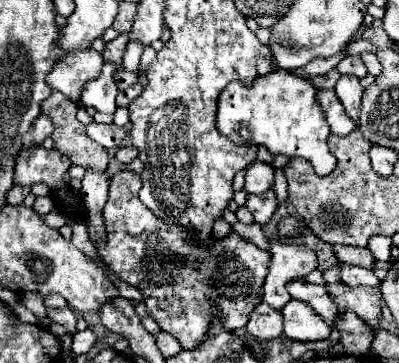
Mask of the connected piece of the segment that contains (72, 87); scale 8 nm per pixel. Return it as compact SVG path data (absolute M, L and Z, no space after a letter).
M95 50L89 52L73 52L73 56L65 56L55 62L55 68L47 76L47 84L53 90L63 92L69 100L79 100L83 86L101 72L103 56Z

